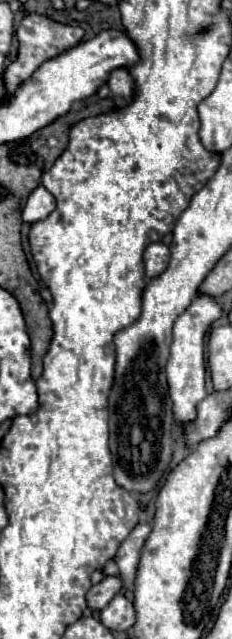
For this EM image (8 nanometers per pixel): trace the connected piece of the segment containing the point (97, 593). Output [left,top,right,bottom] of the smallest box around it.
[86,575,122,611]

